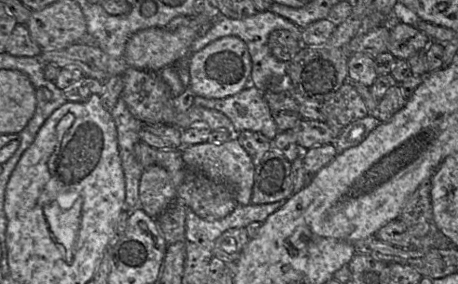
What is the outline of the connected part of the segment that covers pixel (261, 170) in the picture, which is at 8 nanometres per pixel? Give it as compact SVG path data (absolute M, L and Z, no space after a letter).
M271 149L255 167L251 203L286 201L292 195L291 162L281 151Z

